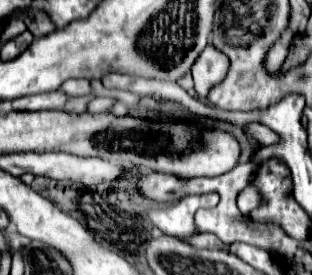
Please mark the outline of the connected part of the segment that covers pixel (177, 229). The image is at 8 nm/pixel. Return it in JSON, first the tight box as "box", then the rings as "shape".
{"box":[148,192,220,236],"shape":[[[216,192],[200,194],[200,196],[186,196],[174,206],[168,206],[164,210],[150,210],[148,216],[154,222],[156,228],[160,228],[168,236],[194,236],[194,214],[200,208],[214,208],[218,204],[220,196]]]}

